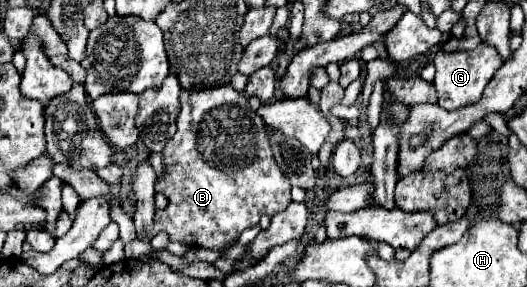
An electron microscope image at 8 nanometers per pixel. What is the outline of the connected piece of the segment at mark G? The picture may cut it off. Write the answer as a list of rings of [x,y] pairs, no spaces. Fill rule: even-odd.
[[[480,46],[474,52],[444,52],[438,50],[434,54],[434,64],[436,64],[436,78],[434,86],[438,92],[438,104],[446,110],[456,110],[468,104],[474,104],[482,98],[482,90],[486,84],[492,80],[494,72],[502,66],[502,58],[494,46]]]

